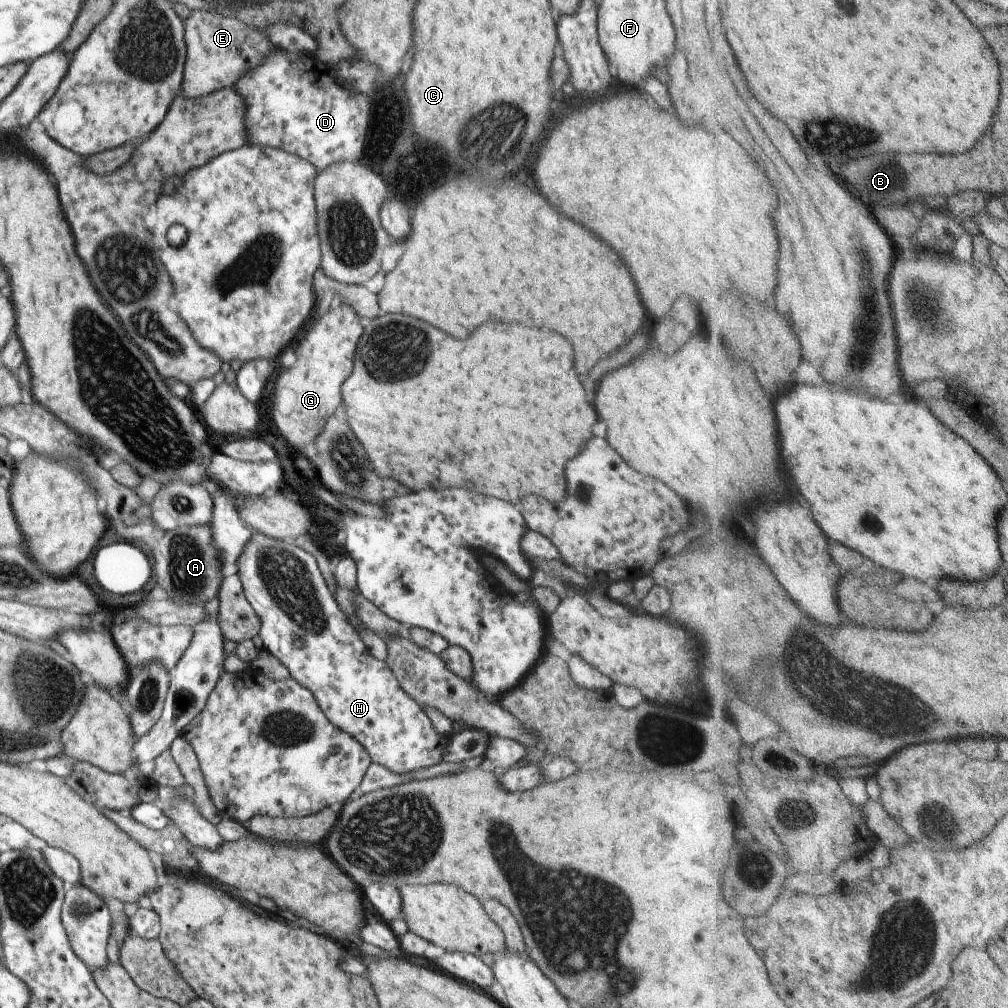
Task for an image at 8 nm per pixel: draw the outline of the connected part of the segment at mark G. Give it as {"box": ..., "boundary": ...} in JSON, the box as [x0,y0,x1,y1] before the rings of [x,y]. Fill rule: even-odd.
{"box":[272,301,363,451],"boundary":[[[337,301],[318,318],[316,324],[300,338],[296,348],[296,366],[280,374],[276,382],[272,418],[280,435],[296,451],[316,442],[326,420],[340,406],[341,386],[352,372],[354,348],[363,325],[352,306]]]}

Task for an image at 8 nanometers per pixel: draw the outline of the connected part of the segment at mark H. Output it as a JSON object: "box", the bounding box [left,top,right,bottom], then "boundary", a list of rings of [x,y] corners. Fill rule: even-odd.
{"box":[236,532,446,776],"boundary":[[[256,532],[250,536],[246,550],[238,558],[236,574],[260,618],[259,636],[264,648],[288,669],[291,677],[308,688],[320,705],[326,718],[357,740],[370,755],[371,762],[379,764],[398,776],[442,762],[446,752],[446,734],[436,732],[421,706],[400,686],[385,661],[376,659],[366,648],[362,638],[336,604],[325,568],[314,555],[294,542],[274,539]]]}

